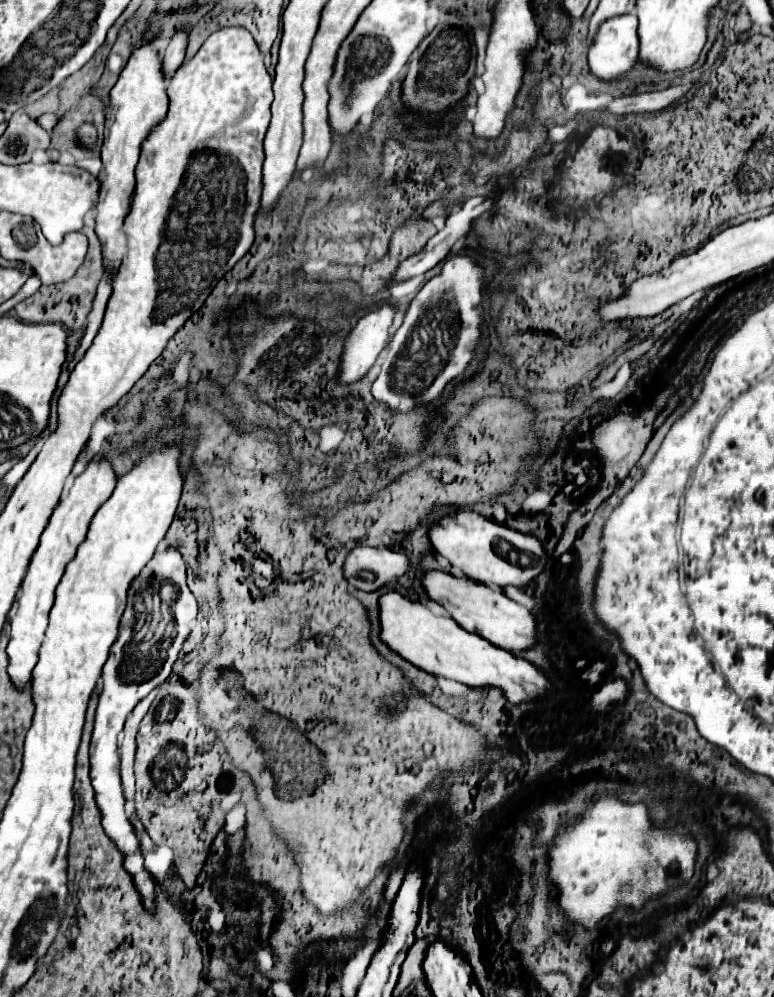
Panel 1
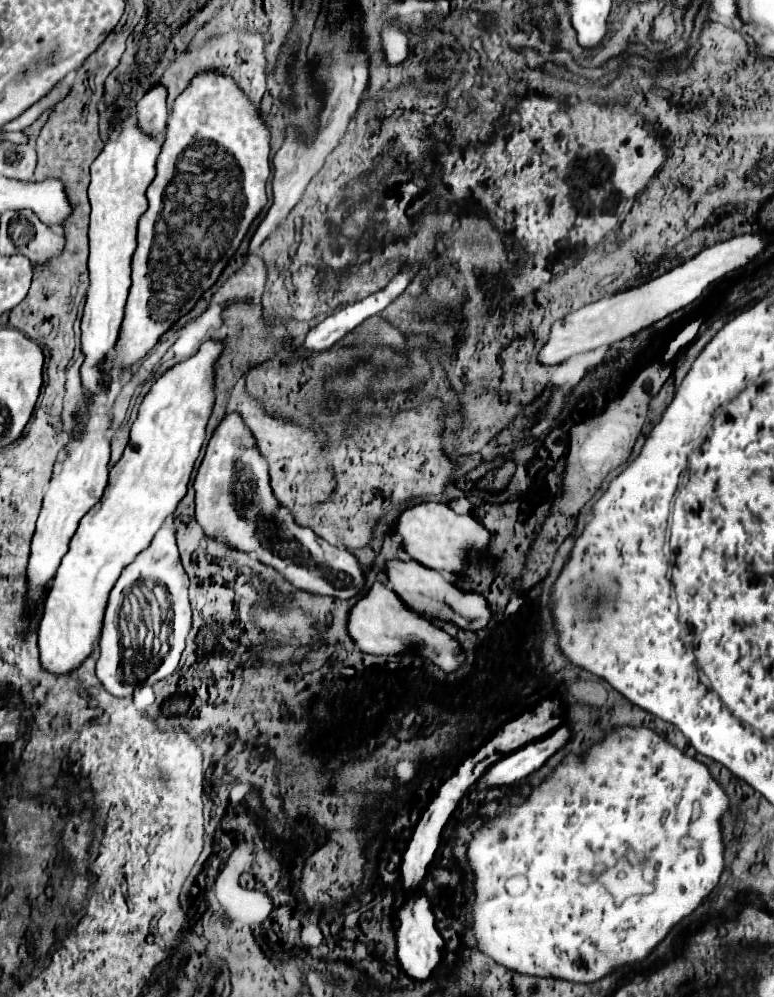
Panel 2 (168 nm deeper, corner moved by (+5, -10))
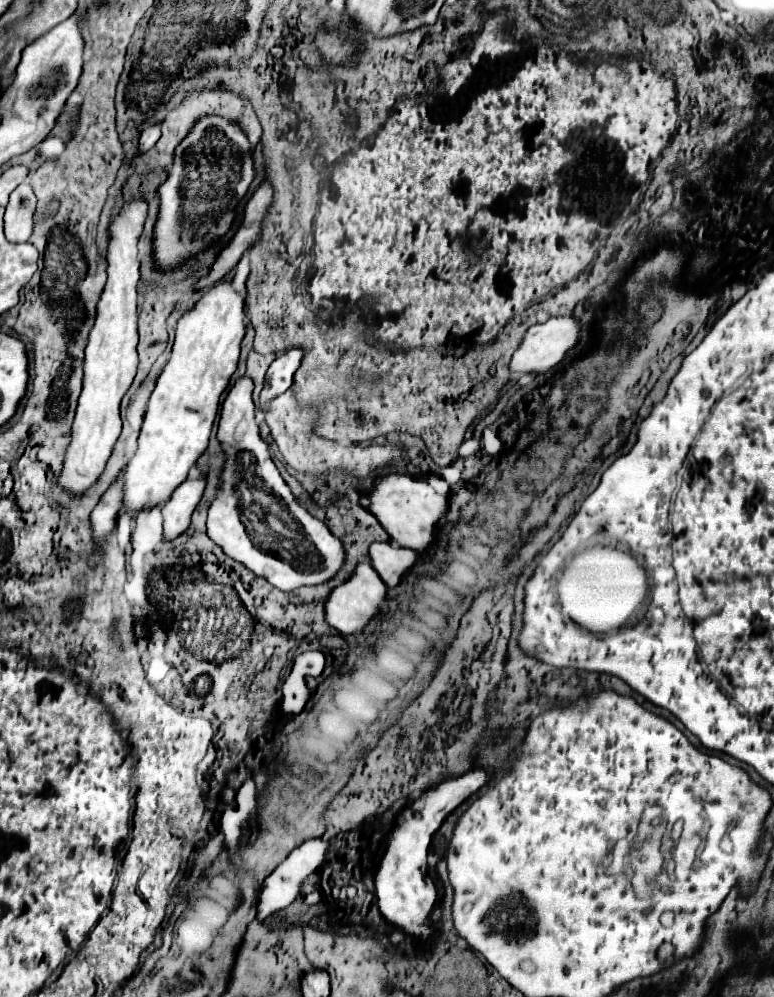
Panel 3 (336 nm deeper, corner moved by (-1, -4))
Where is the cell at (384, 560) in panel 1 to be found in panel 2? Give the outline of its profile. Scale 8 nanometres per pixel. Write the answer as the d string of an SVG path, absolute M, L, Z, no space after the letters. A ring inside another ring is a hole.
M237 412L227 414L217 424L193 488L197 504L195 520L209 538L227 548L253 554L261 564L281 572L297 590L341 600L353 598L363 590L365 576L357 558L349 550L331 546L311 528L299 526L291 510L279 504L271 492L267 460L259 456L255 438Z

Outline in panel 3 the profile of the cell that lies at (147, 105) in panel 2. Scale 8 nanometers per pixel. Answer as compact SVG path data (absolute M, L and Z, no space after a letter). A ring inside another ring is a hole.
M151 124L147 128L141 130L141 136L139 136L139 152L147 152L149 148L155 146L155 142L159 140L161 136L161 126L159 124Z

